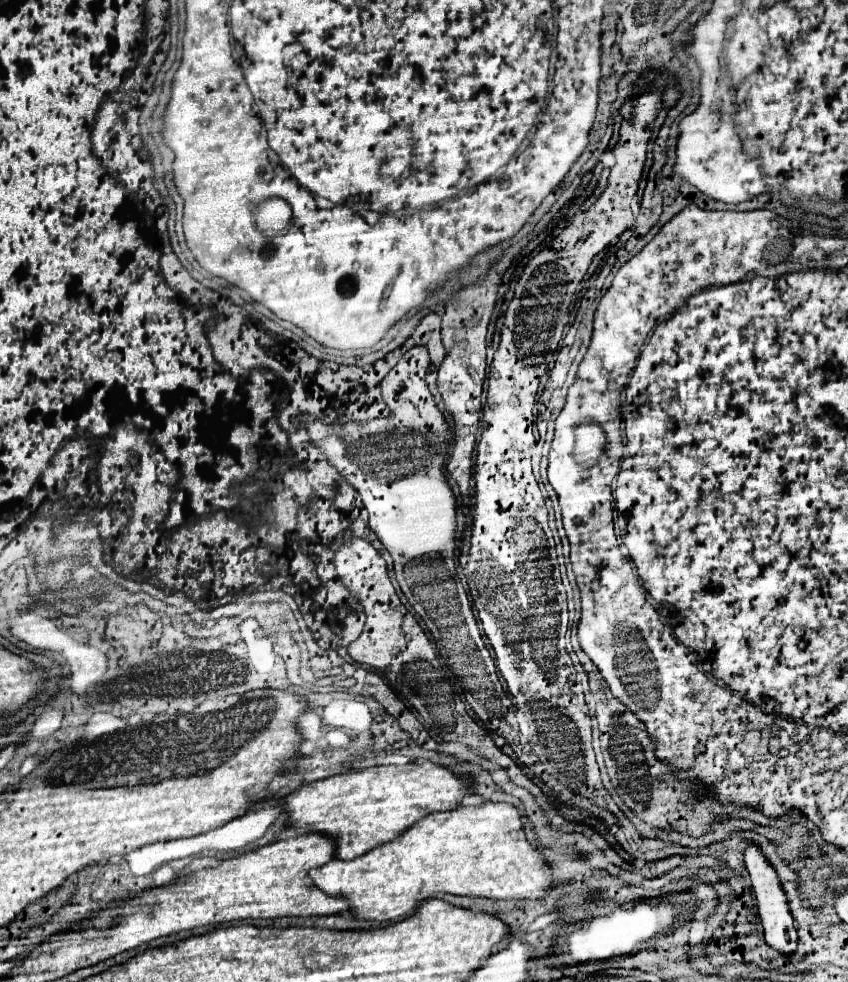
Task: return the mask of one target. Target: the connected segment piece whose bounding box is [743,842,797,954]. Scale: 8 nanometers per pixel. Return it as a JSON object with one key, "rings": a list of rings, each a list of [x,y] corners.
{"rings":[[[747,842],[745,850],[743,850],[743,858],[745,858],[745,868],[751,876],[751,886],[757,898],[757,906],[759,906],[759,916],[761,916],[761,924],[763,924],[763,932],[765,932],[765,942],[769,946],[773,946],[775,950],[779,950],[779,954],[793,954],[795,952],[795,942],[797,942],[797,930],[793,926],[793,916],[789,912],[789,902],[785,896],[785,890],[779,882],[779,876],[775,872],[775,868],[769,864],[769,860],[765,858],[765,854],[761,852],[761,848],[755,842]]]}

